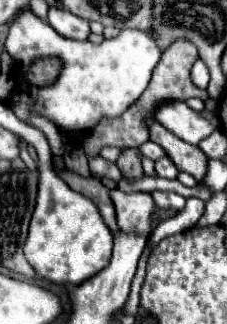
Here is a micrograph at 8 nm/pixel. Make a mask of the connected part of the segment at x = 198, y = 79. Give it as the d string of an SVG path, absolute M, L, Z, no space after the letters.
M196 60L196 64L192 66L192 82L198 88L206 88L208 86L208 80L210 80L210 74L208 74L206 64L202 60Z

